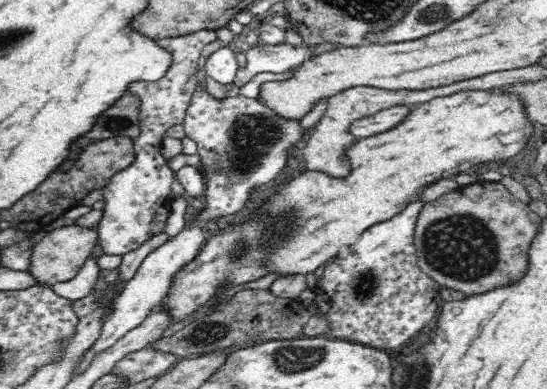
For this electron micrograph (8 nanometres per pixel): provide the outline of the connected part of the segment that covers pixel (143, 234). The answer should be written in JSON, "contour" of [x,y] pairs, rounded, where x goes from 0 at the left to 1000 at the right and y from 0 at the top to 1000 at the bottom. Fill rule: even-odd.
{"contour":[[[366,77],[344,90],[287,103],[291,118],[314,144],[305,188],[289,208],[245,211],[232,224],[232,239],[247,244],[256,262],[252,272],[256,342],[243,355],[249,404],[245,419],[238,422],[234,434],[223,434],[219,445],[208,450],[186,486],[190,535],[185,537],[186,563],[176,589],[190,653],[225,658],[254,638],[258,625],[269,622],[282,602],[302,596],[305,545],[314,512],[313,476],[322,458],[296,398],[294,362],[303,332],[335,316],[351,260],[351,242],[360,226],[362,198],[369,195],[362,170],[369,121],[393,100],[397,95],[391,77]]]}

